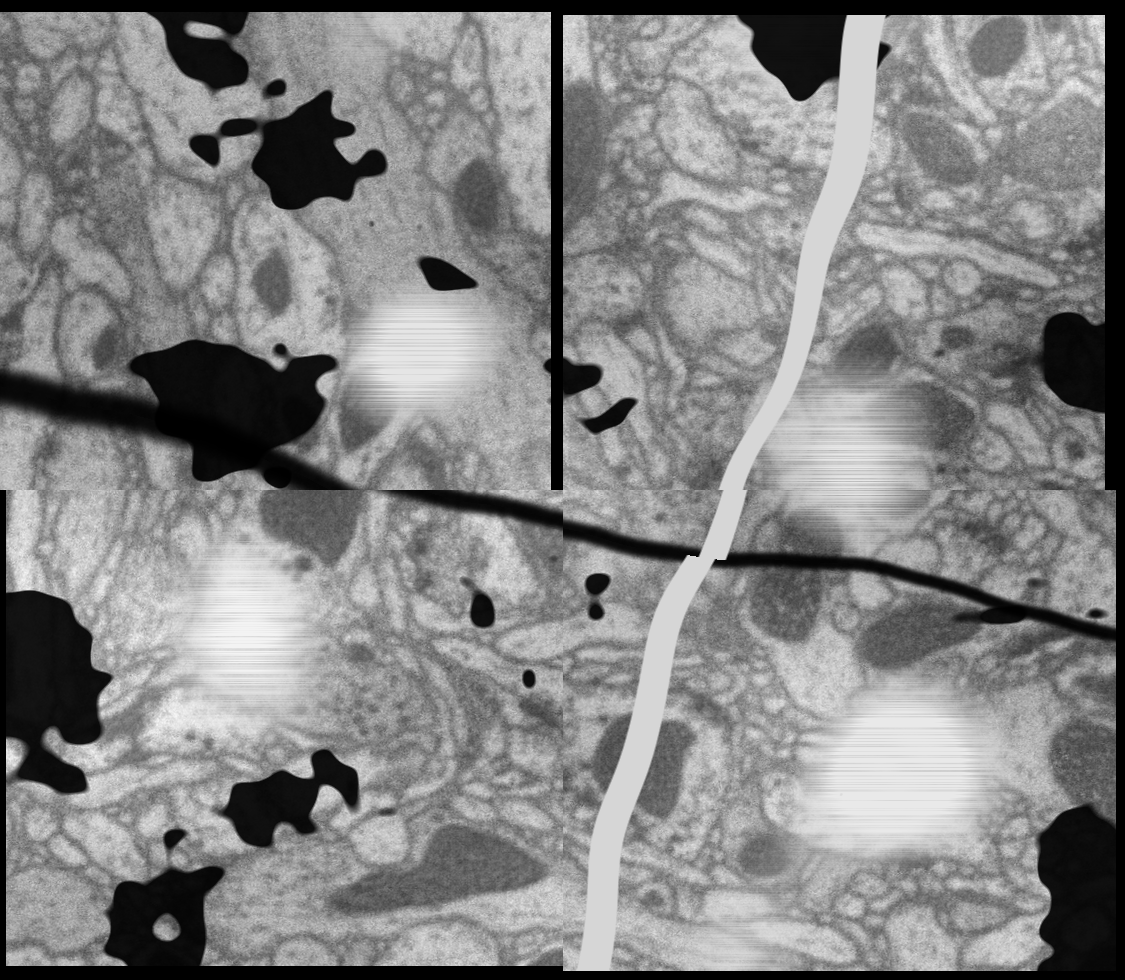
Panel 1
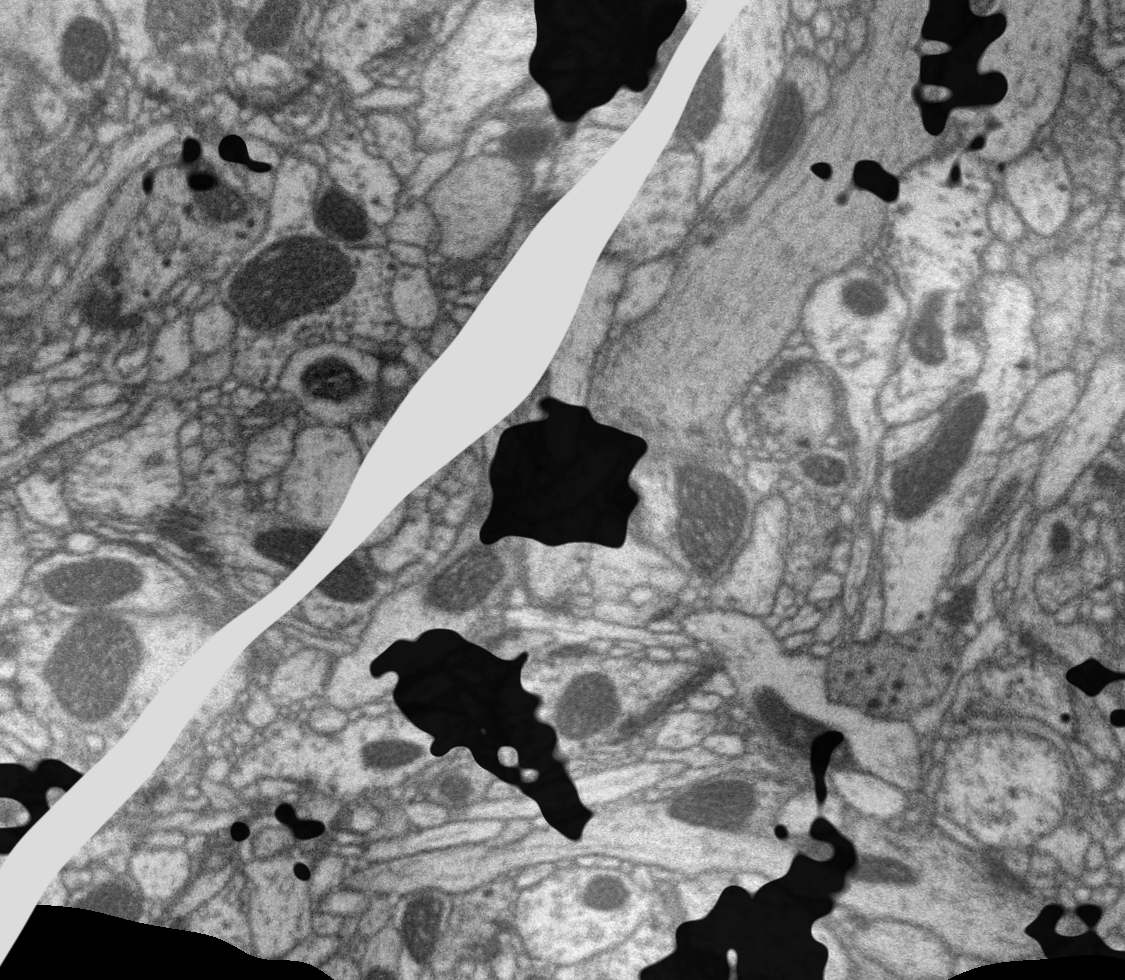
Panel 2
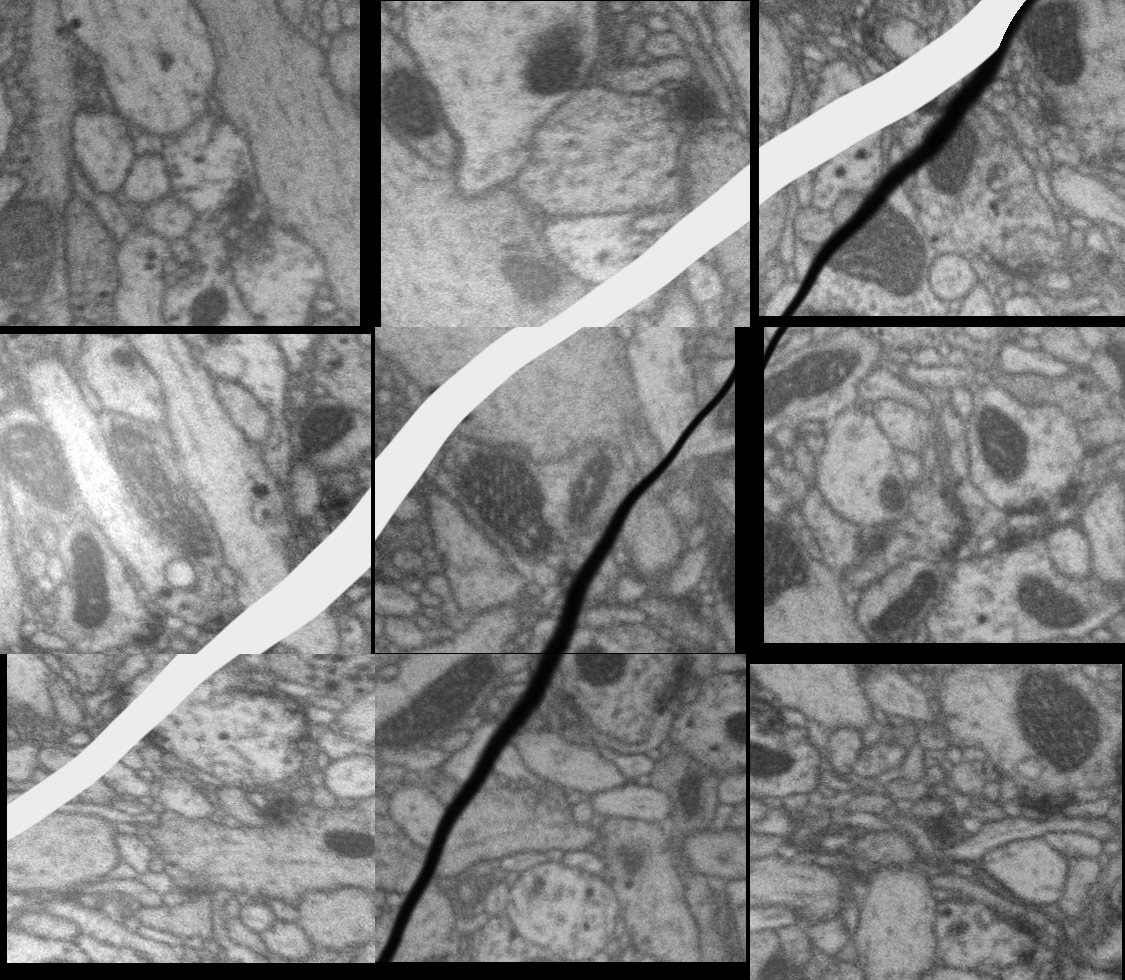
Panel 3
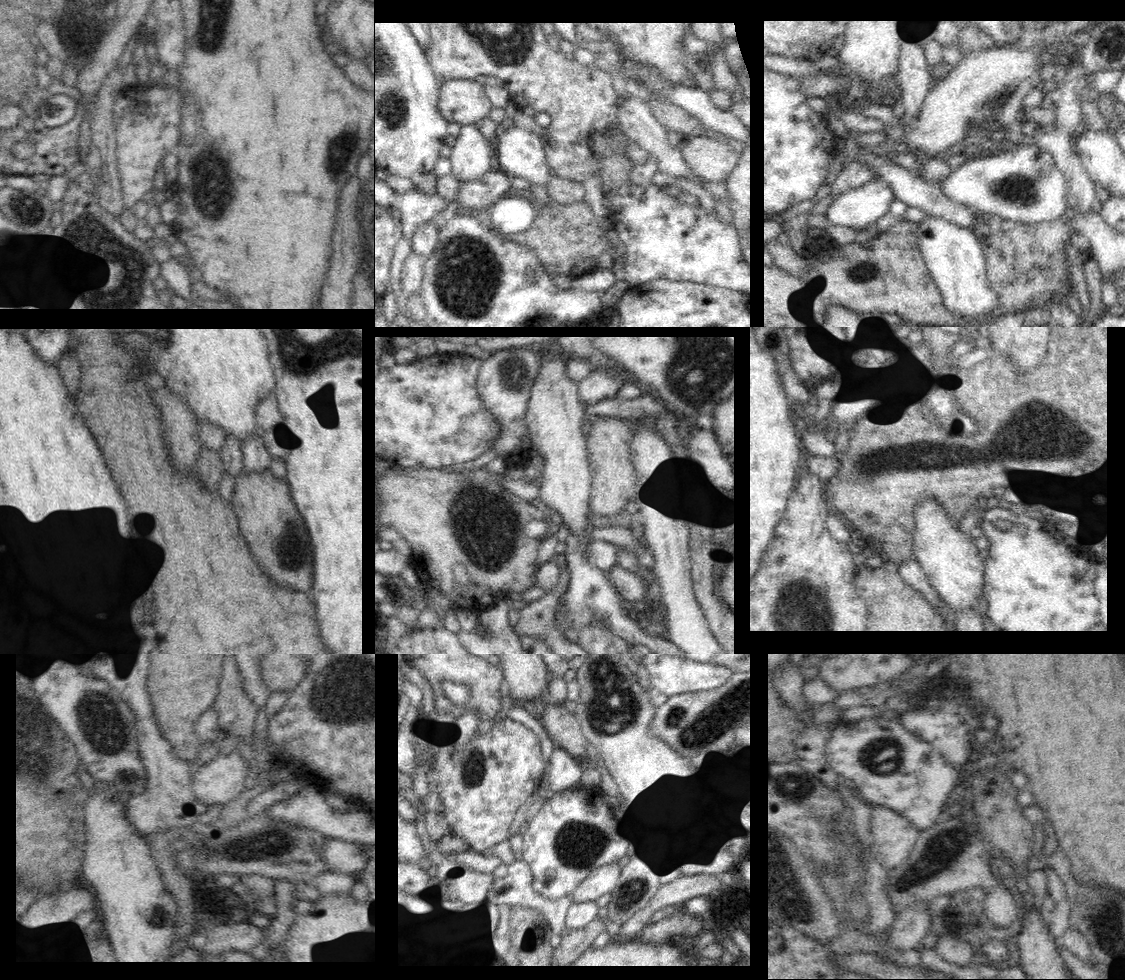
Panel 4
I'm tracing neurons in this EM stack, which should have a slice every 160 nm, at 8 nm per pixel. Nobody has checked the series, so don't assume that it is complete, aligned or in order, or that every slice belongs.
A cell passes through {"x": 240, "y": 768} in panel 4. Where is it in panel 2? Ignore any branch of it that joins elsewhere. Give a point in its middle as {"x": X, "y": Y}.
{"x": 413, "y": 300}

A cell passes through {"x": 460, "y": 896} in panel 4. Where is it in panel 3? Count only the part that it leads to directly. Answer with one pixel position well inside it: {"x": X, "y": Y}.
{"x": 633, "y": 766}

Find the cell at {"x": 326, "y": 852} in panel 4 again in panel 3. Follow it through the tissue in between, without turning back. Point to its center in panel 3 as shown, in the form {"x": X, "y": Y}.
{"x": 883, "y": 384}

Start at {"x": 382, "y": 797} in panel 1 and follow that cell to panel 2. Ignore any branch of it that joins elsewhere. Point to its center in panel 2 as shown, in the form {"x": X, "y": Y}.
{"x": 874, "y": 799}

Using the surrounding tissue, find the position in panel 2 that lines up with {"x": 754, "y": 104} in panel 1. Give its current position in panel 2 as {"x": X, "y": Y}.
{"x": 429, "y": 0}

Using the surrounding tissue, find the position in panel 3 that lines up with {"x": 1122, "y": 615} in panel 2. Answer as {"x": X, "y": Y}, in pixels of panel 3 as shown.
{"x": 35, "y": 611}

